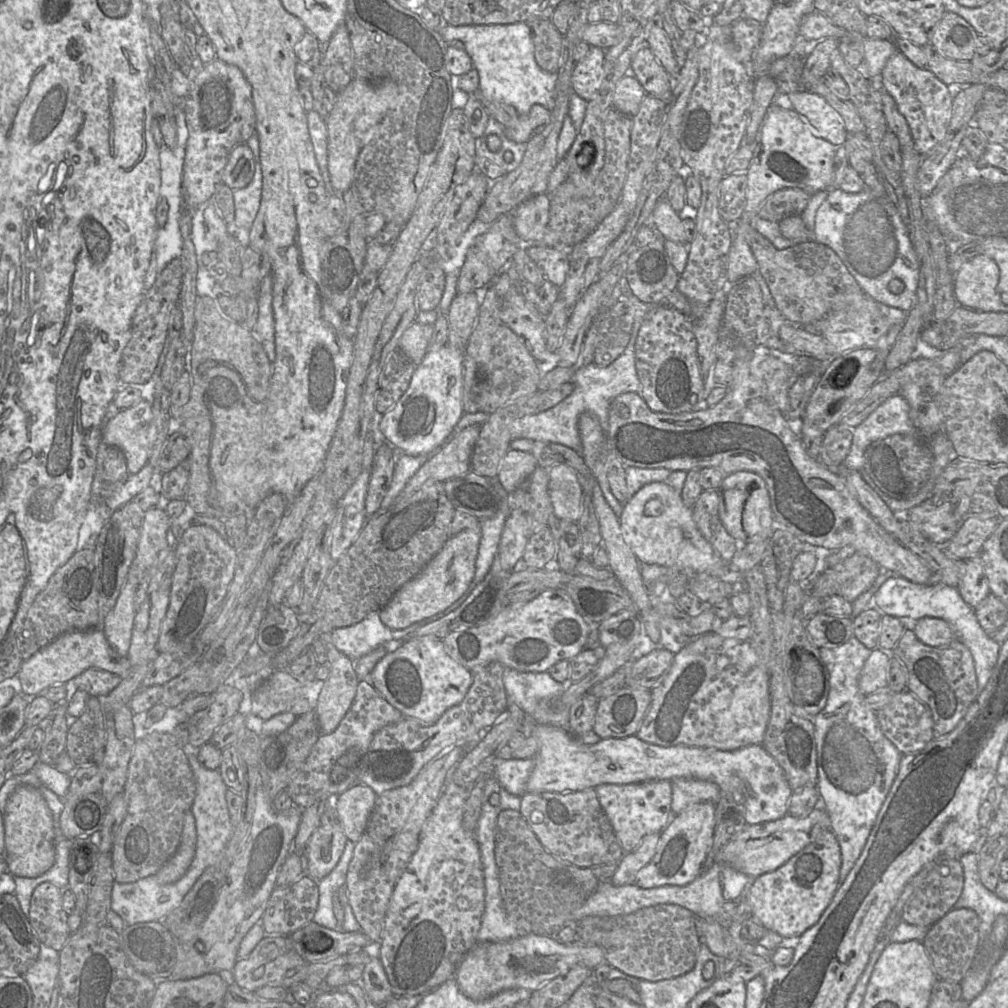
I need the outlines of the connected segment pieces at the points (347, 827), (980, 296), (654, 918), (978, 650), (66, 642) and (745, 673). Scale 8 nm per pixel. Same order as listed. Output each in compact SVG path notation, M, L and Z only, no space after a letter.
M354 783L333 800L337 821L347 839L356 843L364 833L377 794L368 786Z
M978 254L965 262L955 273L953 281L953 292L958 305L974 310L979 308L980 301L985 301L994 295L999 276L997 263L987 255Z
M660 904L656 906L641 908L635 912L625 915L584 917L575 924L575 931L576 931L575 941L579 939L586 945L597 945L601 947L604 951L605 961L611 967L617 968L630 976L637 977L650 982L656 982L684 975L694 968L696 963L696 951L701 944L701 938L697 930L697 921L698 916L685 907L675 904Z
M899 575L888 578L875 592L876 608L883 614L896 618L935 617L947 621L957 634L957 639L970 650L979 691L984 690L997 664L1001 644L993 640L979 624L974 608L967 604L958 589L942 582L922 585L911 582Z
M102 628L67 632L23 661L18 673L18 688L23 694L39 695L50 686L66 683L89 668L101 668L124 679L131 673L132 665L127 656L119 655L110 645Z
M715 631L693 638L674 655L671 668L661 683L651 689L651 704L637 732L644 742L670 747L687 745L732 751L762 744L771 715L770 682L750 641L732 641Z

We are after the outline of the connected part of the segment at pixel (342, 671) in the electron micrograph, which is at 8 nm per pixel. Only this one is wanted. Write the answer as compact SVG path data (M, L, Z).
M330 641L325 642L327 664L330 668L328 678L323 682L317 697L316 716L321 734L332 733L339 725L355 698L359 679L354 670L354 661L338 651Z

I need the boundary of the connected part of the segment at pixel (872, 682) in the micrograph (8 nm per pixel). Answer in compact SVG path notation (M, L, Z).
M881 648L874 649L860 672L858 678L860 690L869 695L887 687L889 669L890 655Z

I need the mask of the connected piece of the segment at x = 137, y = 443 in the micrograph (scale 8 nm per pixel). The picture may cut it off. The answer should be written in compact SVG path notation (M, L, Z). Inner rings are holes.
M147 391L147 393L149 397L144 397L136 405L119 411L114 418L108 422L104 422L101 426L101 442L105 442L110 447L116 447L123 452L130 474L136 474L148 463L151 448L155 440L154 415L150 401L150 393L149 391Z

